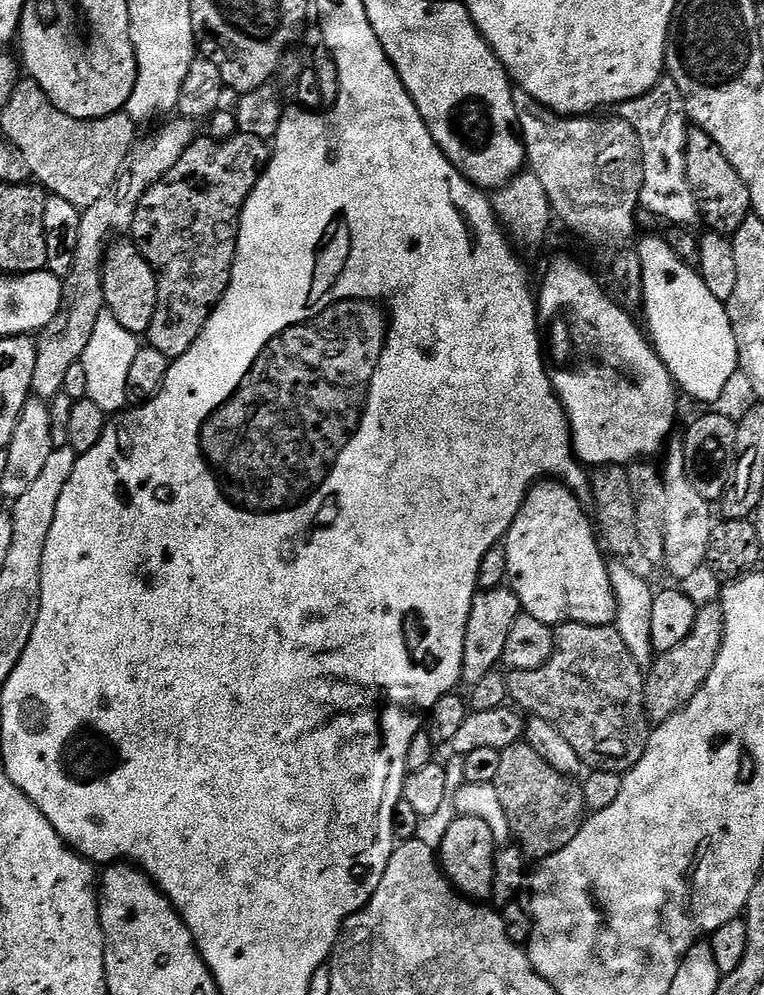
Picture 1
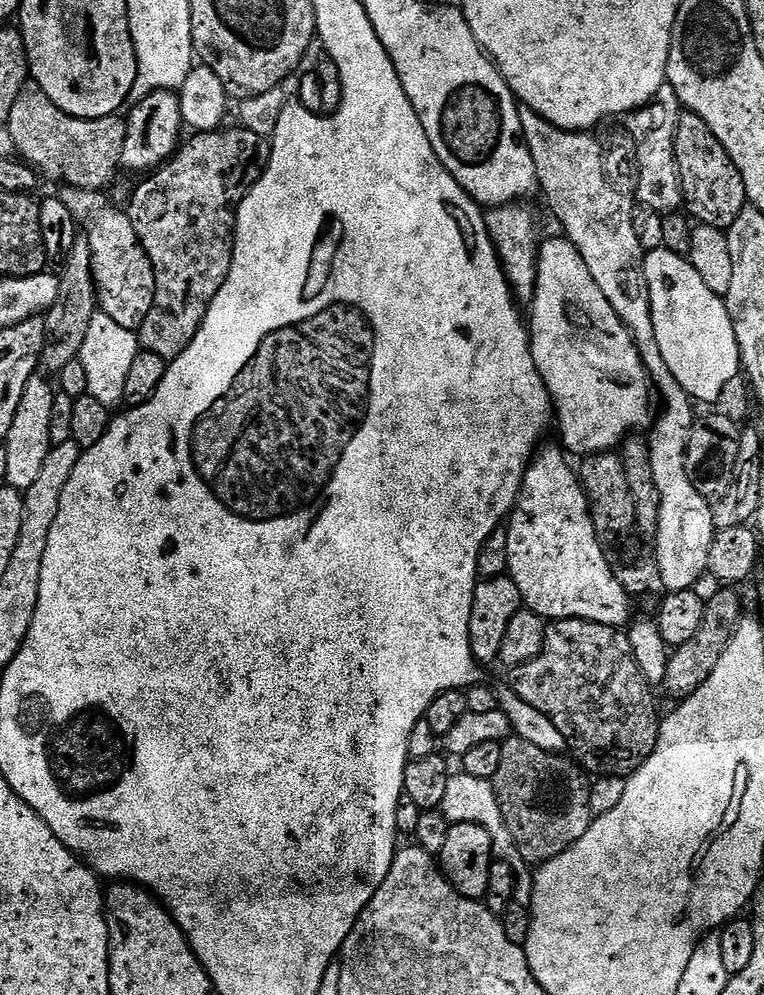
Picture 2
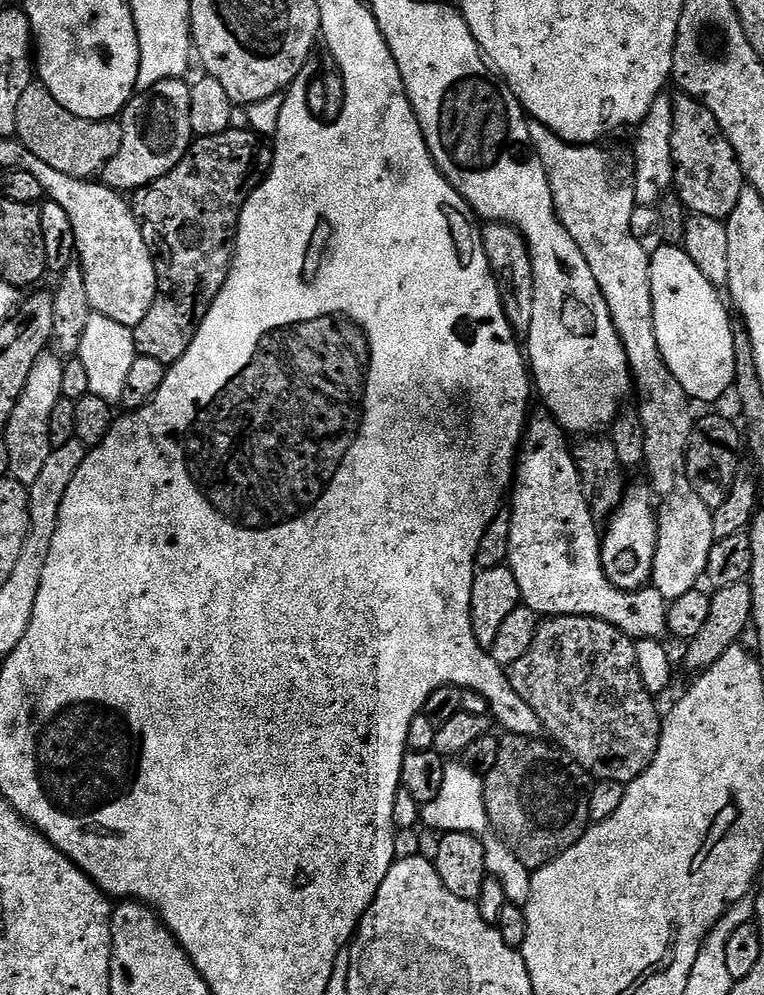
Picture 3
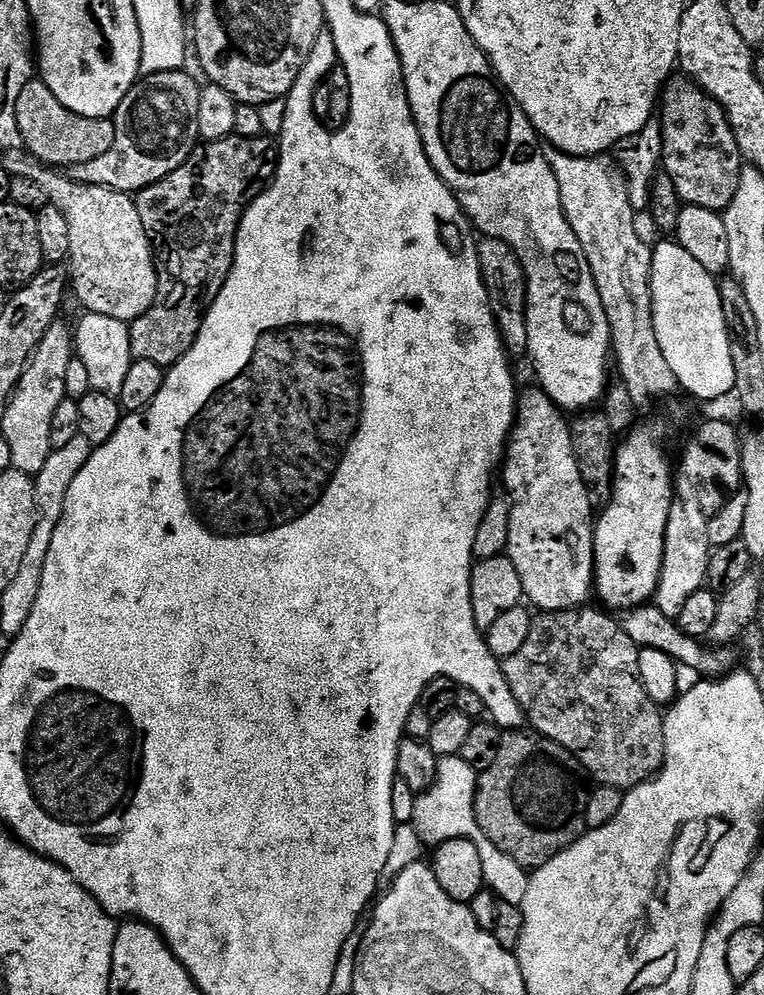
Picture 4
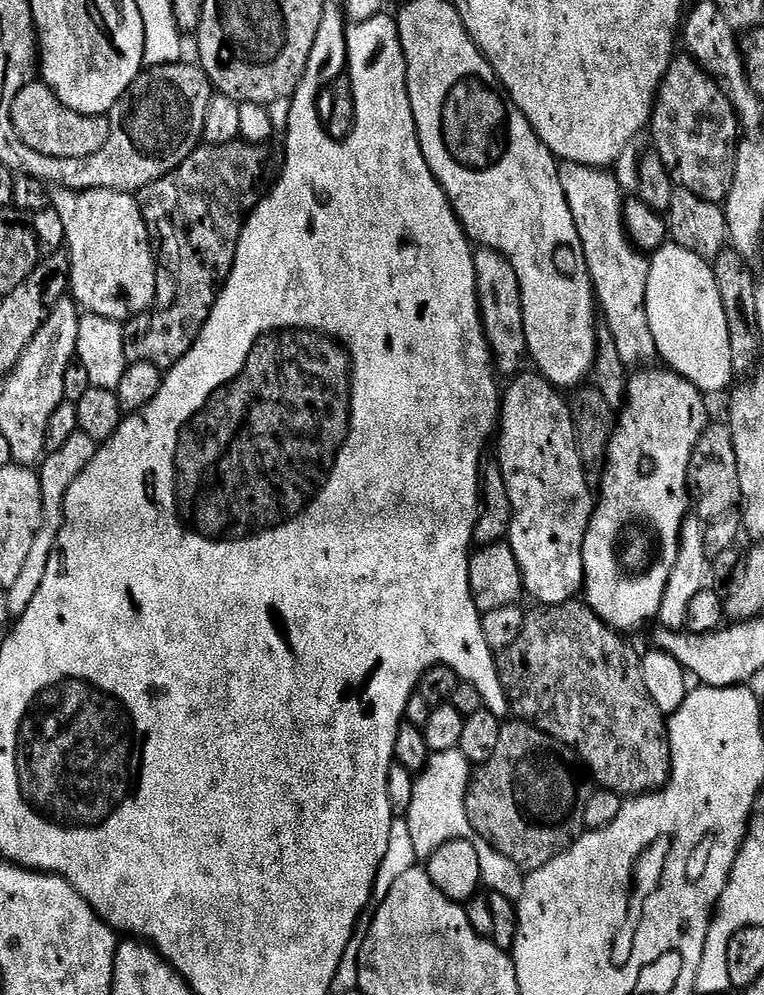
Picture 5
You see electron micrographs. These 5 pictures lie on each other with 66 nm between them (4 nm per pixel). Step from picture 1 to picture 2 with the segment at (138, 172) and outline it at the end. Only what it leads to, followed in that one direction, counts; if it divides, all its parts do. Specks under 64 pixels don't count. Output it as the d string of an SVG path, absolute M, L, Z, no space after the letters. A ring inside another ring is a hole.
M87 239L77 240L68 263L63 265L59 277L58 298L44 316L46 338L40 355L40 363L45 373L52 372L48 374L58 374L68 363L78 359L82 350L82 342L86 342L90 318L94 318L94 314L98 311L96 283L92 277L92 255Z

